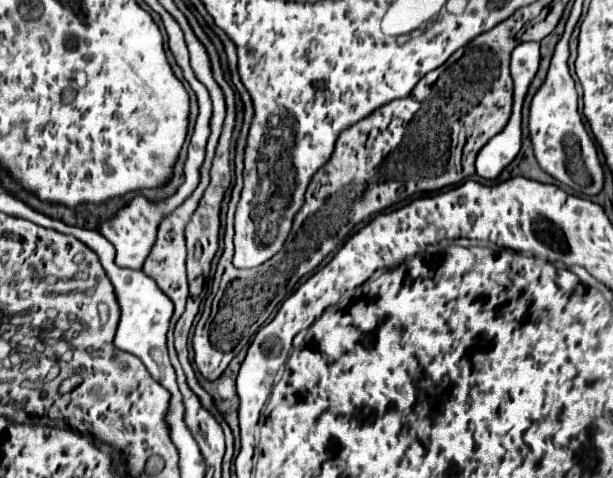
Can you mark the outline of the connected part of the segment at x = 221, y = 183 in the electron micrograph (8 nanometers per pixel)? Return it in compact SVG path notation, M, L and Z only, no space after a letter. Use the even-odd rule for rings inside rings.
M195 17L189 19L195 35L201 39L201 43L205 43L205 49L211 57L211 67L213 67L213 75L215 75L215 81L221 85L223 93L225 93L225 101L227 101L227 117L225 117L225 125L223 125L223 133L221 133L221 139L219 139L219 145L217 145L217 153L215 153L215 159L213 159L213 167L211 167L211 183L207 187L207 191L203 193L201 197L201 203L197 207L197 211L193 213L187 229L185 229L185 239L187 239L187 279L189 279L189 303L187 303L187 309L183 313L183 317L179 319L177 323L177 329L175 329L175 349L177 349L177 355L179 355L179 361L183 365L183 371L187 375L187 383L189 387L199 393L201 391L201 383L189 363L189 351L187 351L187 337L189 337L189 329L191 329L191 323L199 311L199 303L203 299L203 289L205 289L205 281L209 277L209 271L211 271L211 261L219 249L219 229L221 229L221 223L219 223L219 213L221 213L221 201L225 197L225 191L229 189L231 185L231 165L229 165L229 157L231 157L231 135L233 135L233 129L235 129L235 93L231 89L231 85L225 81L225 75L223 75L223 69L221 69L221 61L219 61L219 55L215 51L215 45L211 43L211 39L207 37L207 33L203 31L203 27L197 23Z

